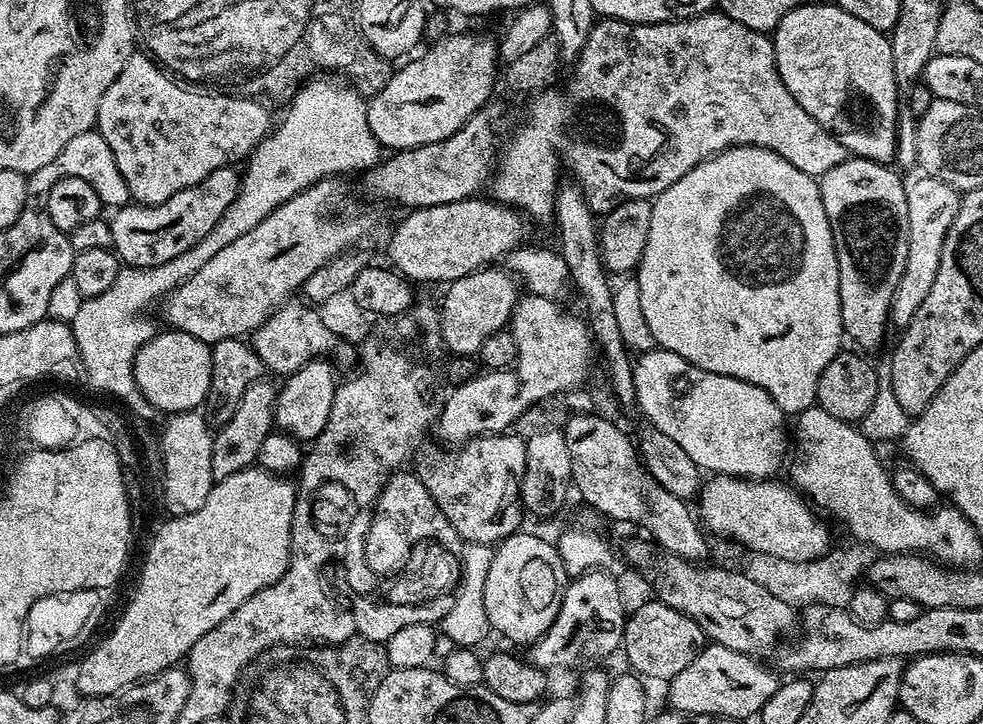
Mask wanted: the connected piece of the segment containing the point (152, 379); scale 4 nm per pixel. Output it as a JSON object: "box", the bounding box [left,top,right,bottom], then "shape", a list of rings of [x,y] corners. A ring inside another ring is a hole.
{"box":[132,330,212,413],"shape":[[[175,330],[157,331],[138,350],[132,363],[134,382],[157,413],[195,412],[207,401],[212,373],[212,345]]]}

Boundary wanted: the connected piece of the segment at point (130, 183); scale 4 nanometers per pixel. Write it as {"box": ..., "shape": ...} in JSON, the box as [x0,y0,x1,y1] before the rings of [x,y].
{"box":[95,54,270,204],"shape":[[[133,54],[126,66],[122,66],[122,74],[110,82],[110,90],[102,94],[95,127],[102,138],[106,138],[106,146],[110,146],[114,162],[118,162],[122,178],[126,178],[129,197],[138,204],[161,204],[166,202],[166,198],[174,198],[178,190],[202,182],[206,174],[247,161],[251,152],[269,135],[270,127],[268,112],[259,104],[259,99],[245,94],[211,96],[208,92],[195,92],[192,89],[195,87],[173,79],[151,55],[143,55]]]}

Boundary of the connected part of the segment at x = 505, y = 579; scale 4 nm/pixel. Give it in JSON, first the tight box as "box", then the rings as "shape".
{"box":[484,530,569,644],"shape":[[[527,530],[512,533],[493,551],[490,570],[486,573],[484,601],[489,629],[493,633],[501,632],[516,644],[539,640],[559,614],[564,589],[569,583],[560,549],[553,541],[551,544]]]}

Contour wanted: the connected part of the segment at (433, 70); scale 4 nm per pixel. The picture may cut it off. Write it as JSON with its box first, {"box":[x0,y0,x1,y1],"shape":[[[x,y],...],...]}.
{"box":[367,32,498,150],"shape":[[[456,32],[445,40],[428,48],[417,60],[397,67],[390,82],[382,86],[377,96],[367,101],[370,134],[384,150],[403,150],[417,148],[430,142],[442,142],[450,138],[469,118],[489,103],[492,87],[498,84],[498,44],[488,36],[475,36],[472,32]]]}

